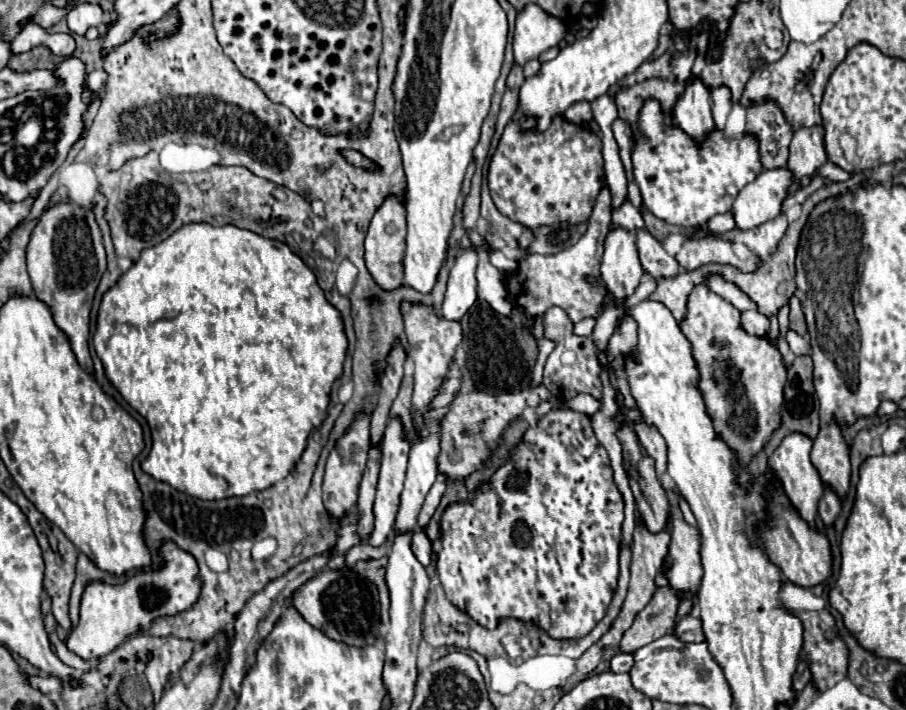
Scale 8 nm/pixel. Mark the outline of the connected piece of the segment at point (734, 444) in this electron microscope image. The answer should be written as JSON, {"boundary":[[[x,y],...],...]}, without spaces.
{"boundary":[[[697,286],[691,292],[681,328],[693,346],[701,372],[701,392],[705,392],[705,404],[717,432],[729,440],[731,448],[737,448],[741,464],[749,462],[781,422],[787,368],[779,350],[767,338],[747,336],[741,330],[739,310],[707,286]]]}

